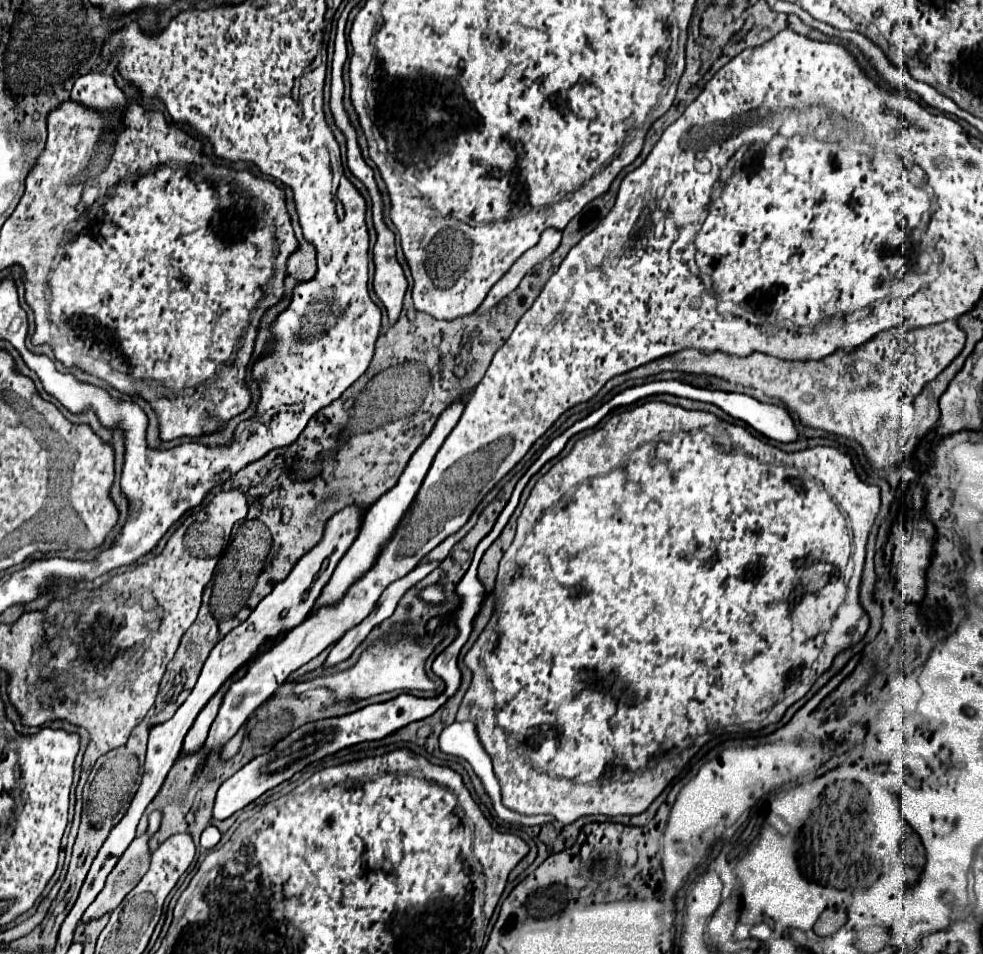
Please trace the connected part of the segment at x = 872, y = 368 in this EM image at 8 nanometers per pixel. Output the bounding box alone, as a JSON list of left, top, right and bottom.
[608,322,965,470]

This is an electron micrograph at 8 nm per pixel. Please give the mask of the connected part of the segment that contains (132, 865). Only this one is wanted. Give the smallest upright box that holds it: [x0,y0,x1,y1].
[79,812,161,924]

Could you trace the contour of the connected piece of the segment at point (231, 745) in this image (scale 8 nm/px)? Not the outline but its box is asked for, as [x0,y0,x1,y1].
[221,726,245,762]

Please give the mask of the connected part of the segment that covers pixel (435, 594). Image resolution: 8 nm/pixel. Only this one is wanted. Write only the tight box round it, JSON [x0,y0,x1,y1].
[421,586,443,604]

